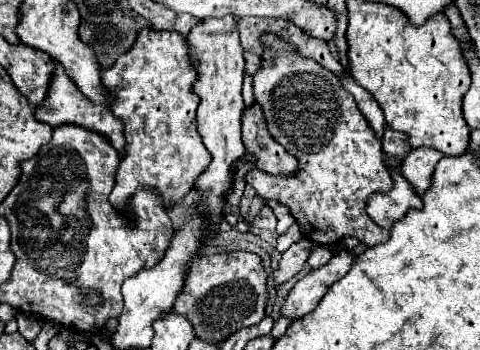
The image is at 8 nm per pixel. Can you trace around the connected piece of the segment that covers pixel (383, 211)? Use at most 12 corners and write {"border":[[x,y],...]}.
{"border":[[390,170],[394,188],[370,196],[368,216],[390,230],[410,208],[422,208],[422,198]]}

